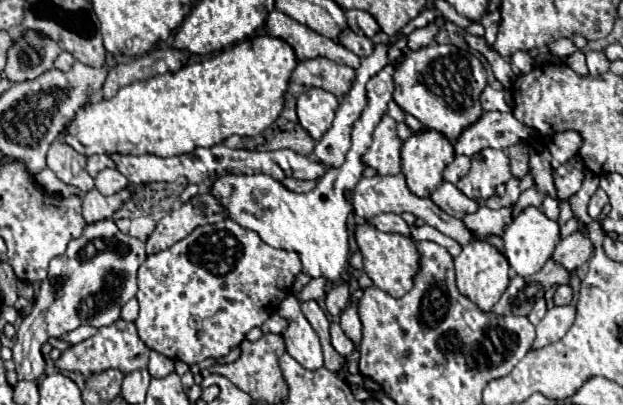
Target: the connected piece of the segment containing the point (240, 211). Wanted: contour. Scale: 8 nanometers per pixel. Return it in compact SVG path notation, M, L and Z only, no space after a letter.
M388 63L380 73L376 73L376 77L372 77L372 81L368 81L366 85L366 107L364 113L360 115L360 121L356 121L356 125L352 125L352 147L346 153L346 159L340 167L328 167L324 177L320 177L320 183L316 185L316 189L312 189L310 193L294 193L290 189L286 189L280 181L276 181L274 177L268 177L264 173L258 175L244 175L244 173L226 173L226 175L216 175L210 193L220 201L222 209L226 211L228 219L236 221L240 227L256 231L260 235L260 239L272 247L278 249L292 249L302 257L302 271L308 273L310 277L326 277L328 281L338 281L342 275L344 265L348 263L348 229L346 229L346 217L352 211L352 205L348 205L348 189L350 185L356 185L356 181L362 179L362 171L366 169L366 165L362 163L362 155L368 151L368 145L372 143L372 131L374 127L380 123L380 119L386 115L388 111L388 103L392 99L394 93L394 71L396 71L396 63Z

